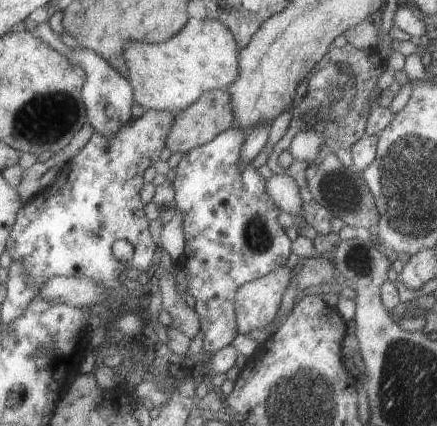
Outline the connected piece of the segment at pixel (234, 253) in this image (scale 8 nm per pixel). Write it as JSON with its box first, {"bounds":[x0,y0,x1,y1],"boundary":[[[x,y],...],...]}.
{"bounds":[173,127,290,353],"boundary":[[[232,127],[208,144],[185,153],[176,166],[176,179],[173,181],[177,208],[184,217],[182,228],[186,239],[179,267],[187,273],[187,294],[197,300],[196,310],[201,316],[204,340],[202,348],[208,353],[221,351],[238,336],[237,292],[241,286],[284,266],[290,254],[290,240],[276,220],[279,208],[264,188],[264,180],[256,172],[254,164],[246,162],[243,157],[243,146],[250,130]]]}

